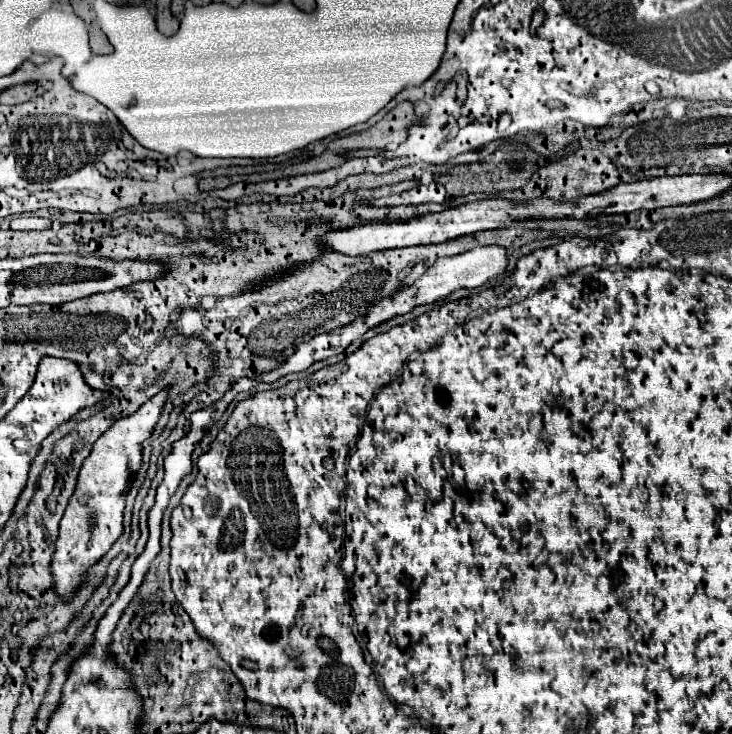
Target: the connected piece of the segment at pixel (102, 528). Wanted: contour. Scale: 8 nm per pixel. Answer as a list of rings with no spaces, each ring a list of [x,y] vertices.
[[[163,390],[157,396],[153,396],[149,402],[145,402],[135,414],[127,416],[127,418],[119,418],[113,422],[113,426],[95,442],[93,452],[87,456],[85,464],[81,466],[79,472],[79,480],[77,480],[77,490],[69,500],[69,506],[65,510],[65,516],[61,520],[61,528],[59,528],[59,540],[57,540],[57,552],[53,554],[53,564],[51,564],[51,572],[55,578],[55,588],[59,592],[59,596],[63,600],[69,600],[73,596],[73,592],[79,588],[81,580],[85,578],[87,570],[97,564],[97,560],[113,546],[113,542],[123,534],[123,508],[125,508],[125,496],[129,492],[129,486],[141,466],[141,442],[145,438],[151,436],[155,422],[161,416],[161,408],[163,402],[167,400],[167,392]]]

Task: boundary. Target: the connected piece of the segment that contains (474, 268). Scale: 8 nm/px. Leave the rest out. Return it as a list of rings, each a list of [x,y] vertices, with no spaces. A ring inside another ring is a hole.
[[[497,246],[473,248],[469,252],[463,252],[451,258],[439,258],[429,270],[423,272],[421,278],[415,280],[415,306],[425,306],[437,300],[443,300],[459,288],[479,288],[487,280],[503,274],[505,266],[507,266],[505,248],[497,248]]]

